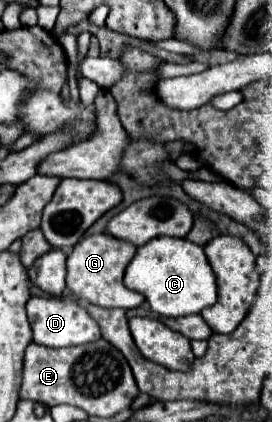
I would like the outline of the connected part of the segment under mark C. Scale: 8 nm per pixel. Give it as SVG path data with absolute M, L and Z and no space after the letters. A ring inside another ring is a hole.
M158 236L152 238L148 244L140 246L136 250L136 256L126 268L124 274L124 286L130 290L136 290L146 296L152 312L160 316L188 316L188 314L198 314L202 308L212 306L216 302L216 276L208 264L208 258L202 250L202 246L186 240L186 238L168 238L168 236Z

